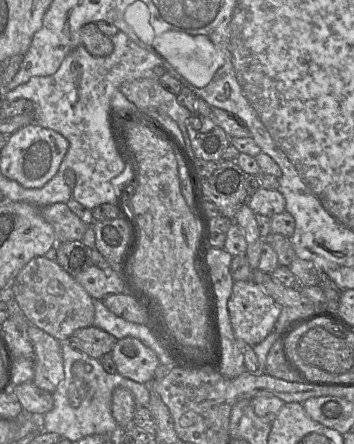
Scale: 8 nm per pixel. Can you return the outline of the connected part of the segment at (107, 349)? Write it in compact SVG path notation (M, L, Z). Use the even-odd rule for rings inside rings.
M92 325L75 330L68 341L76 350L99 359L104 354L111 353L118 339Z

